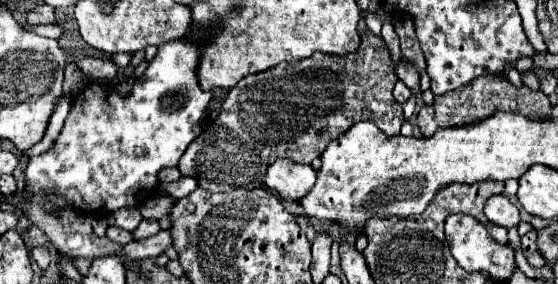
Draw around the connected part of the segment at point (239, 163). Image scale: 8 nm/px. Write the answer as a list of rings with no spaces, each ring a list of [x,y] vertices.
[[[371,31],[363,35],[359,51],[345,57],[317,51],[315,55],[301,59],[299,63],[279,63],[263,73],[247,75],[229,91],[219,117],[203,129],[203,133],[199,135],[199,139],[195,139],[195,143],[191,143],[191,147],[187,147],[177,167],[181,175],[193,177],[199,187],[207,191],[251,191],[263,185],[263,175],[275,159],[285,157],[297,163],[313,163],[317,157],[321,157],[325,147],[333,139],[343,135],[353,123],[369,119],[383,133],[399,135],[405,117],[401,103],[395,103],[393,99],[393,87],[397,81],[399,79],[395,75],[387,43]]]

